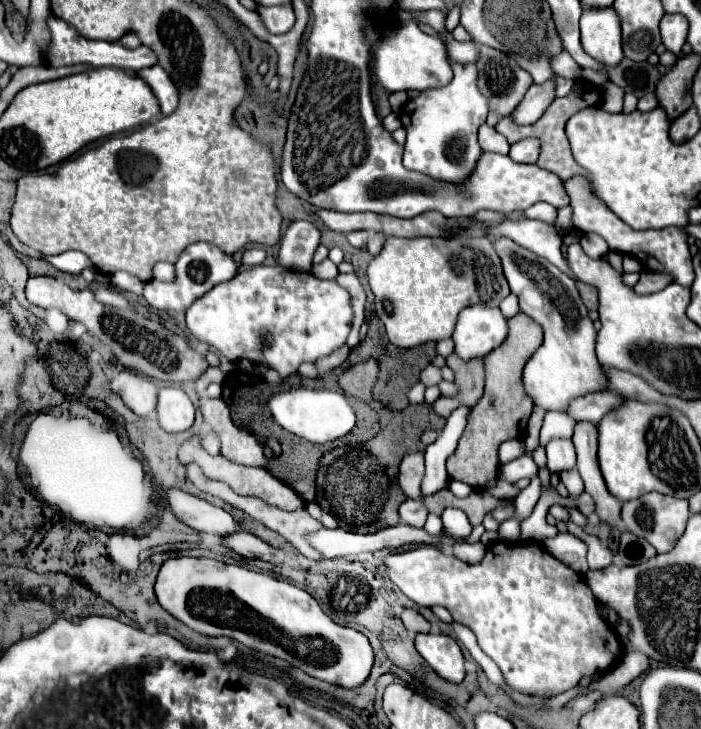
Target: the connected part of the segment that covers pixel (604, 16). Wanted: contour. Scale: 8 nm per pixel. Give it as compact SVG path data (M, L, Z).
M612 8L586 10L580 20L582 48L602 66L618 66L622 62L620 20Z

